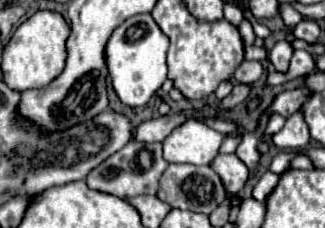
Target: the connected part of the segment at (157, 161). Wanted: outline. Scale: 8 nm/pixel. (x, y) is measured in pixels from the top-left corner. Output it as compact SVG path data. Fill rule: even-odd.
M129 141L123 149L107 157L99 167L95 167L89 177L87 185L91 189L111 193L117 197L137 197L137 195L157 195L159 189L159 175L169 167L169 163L163 159L163 145L161 143L135 143ZM147 151L149 151L149 169L147 169Z

